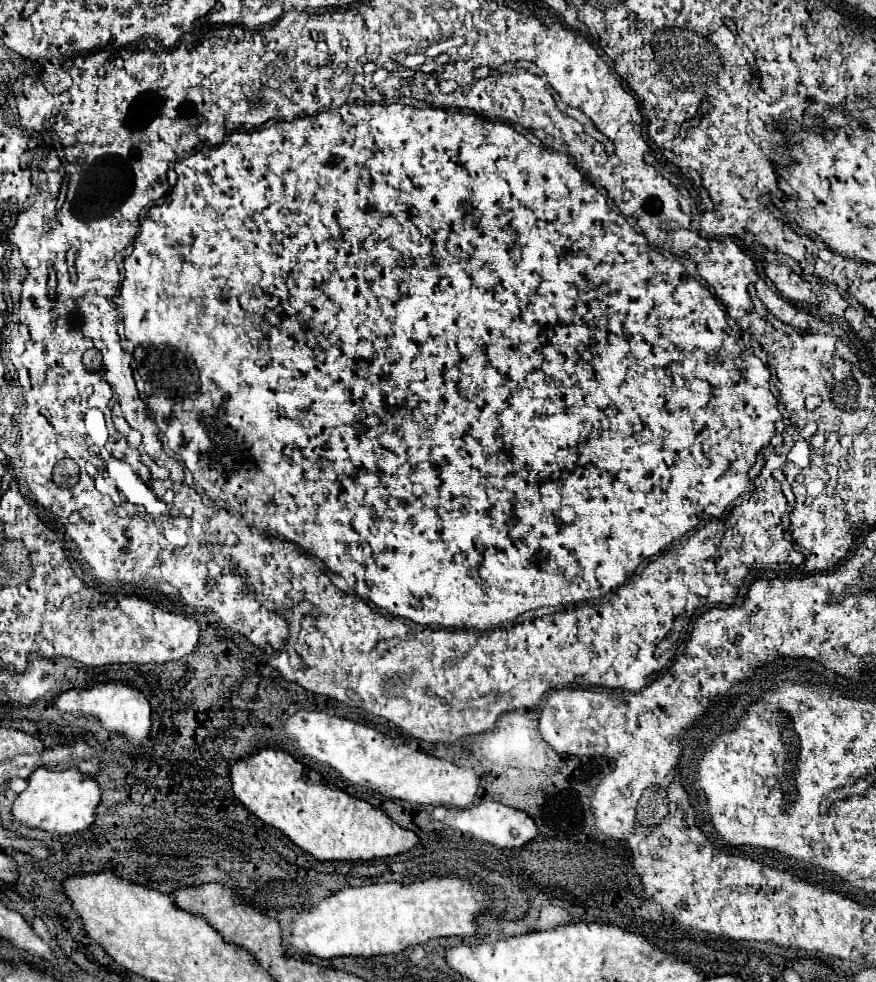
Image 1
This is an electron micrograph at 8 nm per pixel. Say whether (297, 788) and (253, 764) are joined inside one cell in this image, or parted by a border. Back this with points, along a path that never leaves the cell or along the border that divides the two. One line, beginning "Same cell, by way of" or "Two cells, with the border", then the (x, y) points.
Same cell, by way of (270, 788)

